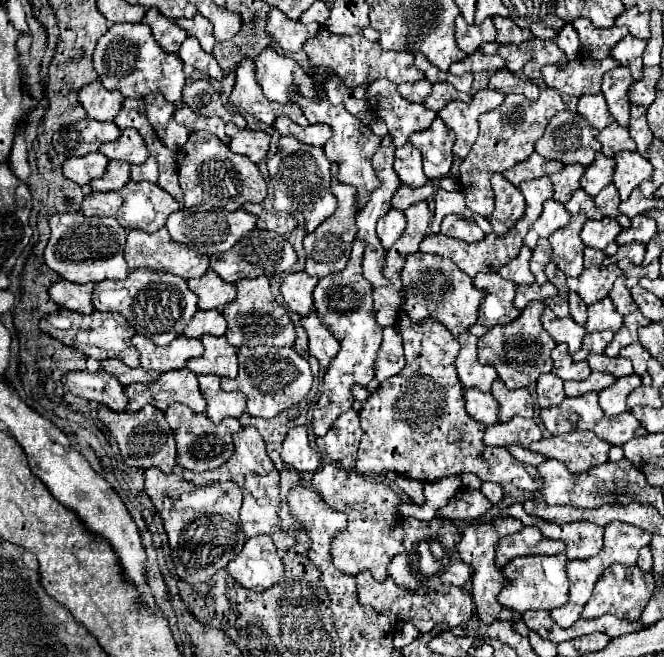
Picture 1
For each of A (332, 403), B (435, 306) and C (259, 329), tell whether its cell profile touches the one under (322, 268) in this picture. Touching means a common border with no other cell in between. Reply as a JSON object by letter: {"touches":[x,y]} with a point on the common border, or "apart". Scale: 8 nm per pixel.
{"A":{"touches":[345,264]},"B":"apart","C":"apart"}

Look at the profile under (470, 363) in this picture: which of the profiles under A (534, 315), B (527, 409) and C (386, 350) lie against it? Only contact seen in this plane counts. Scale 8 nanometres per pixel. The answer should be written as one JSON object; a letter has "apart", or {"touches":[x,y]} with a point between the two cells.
{"A":{"touches":[482,363]},"B":{"touches":[492,383]},"C":"apart"}

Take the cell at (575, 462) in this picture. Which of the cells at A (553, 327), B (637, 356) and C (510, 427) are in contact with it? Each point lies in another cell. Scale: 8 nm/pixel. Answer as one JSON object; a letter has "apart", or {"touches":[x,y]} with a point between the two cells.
{"A":"apart","B":"apart","C":{"touches":[534,441]}}

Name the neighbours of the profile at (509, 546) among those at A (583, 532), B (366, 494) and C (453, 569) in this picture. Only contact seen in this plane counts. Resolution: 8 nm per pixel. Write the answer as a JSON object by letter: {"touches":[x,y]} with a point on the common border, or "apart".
{"A":{"touches":[547,536]},"B":"apart","C":"apart"}

